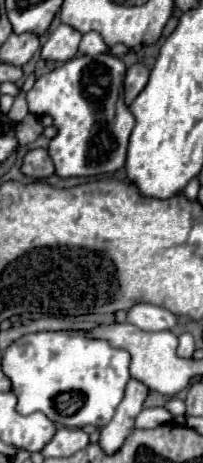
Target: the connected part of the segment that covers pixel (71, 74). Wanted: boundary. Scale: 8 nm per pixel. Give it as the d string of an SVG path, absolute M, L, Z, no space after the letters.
M98 54L98 56L76 56L64 62L60 68L54 68L52 72L36 80L34 88L28 92L28 108L32 114L48 114L52 118L54 128L58 130L48 144L48 154L54 162L56 176L72 178L72 176L112 174L124 166L128 138L134 128L134 116L130 114L130 108L124 102L120 102L124 74L126 66L120 58L112 54Z

